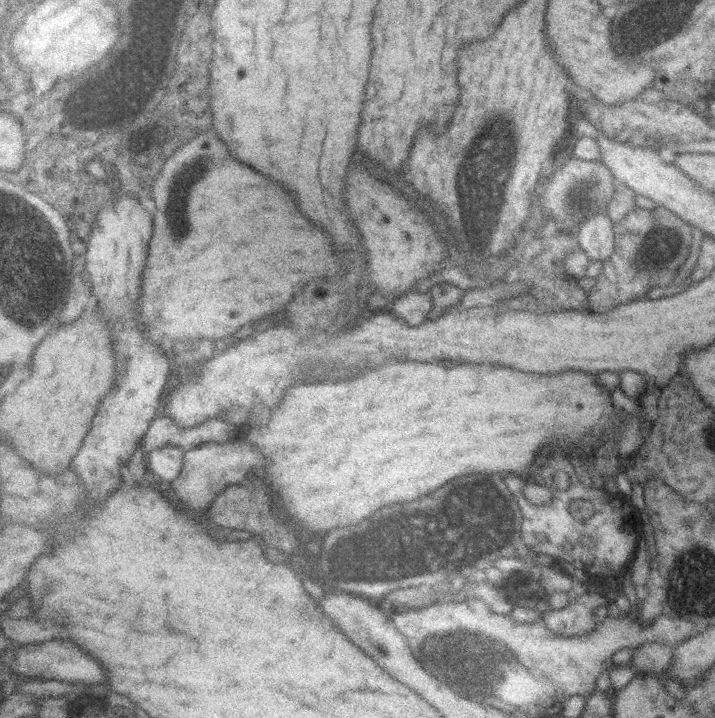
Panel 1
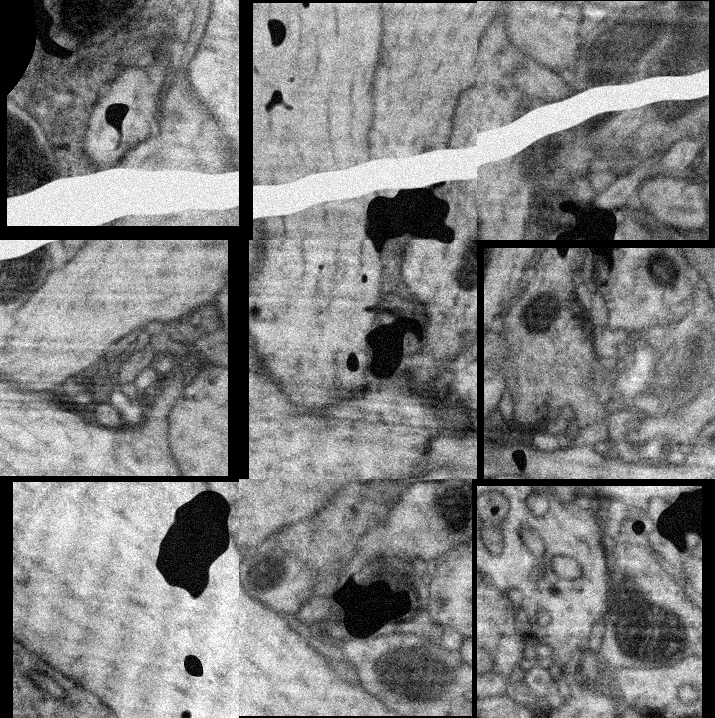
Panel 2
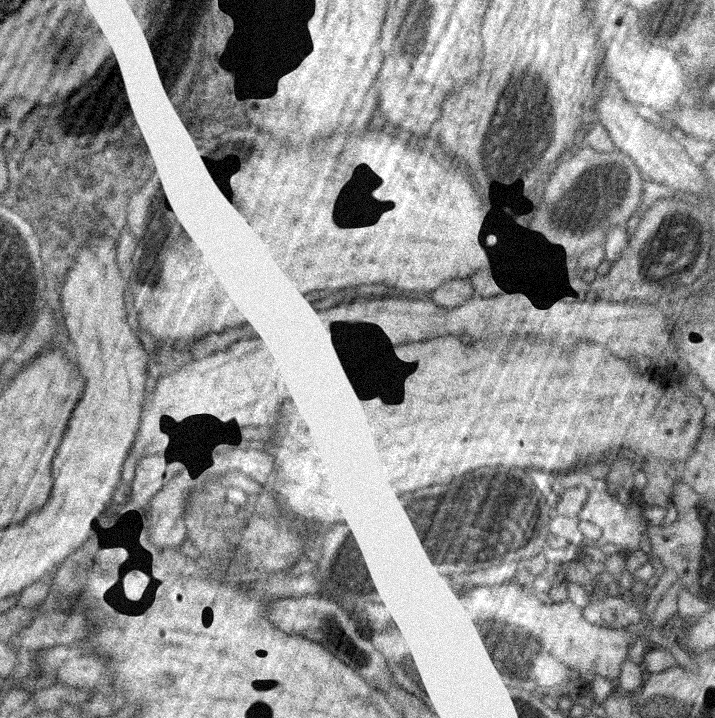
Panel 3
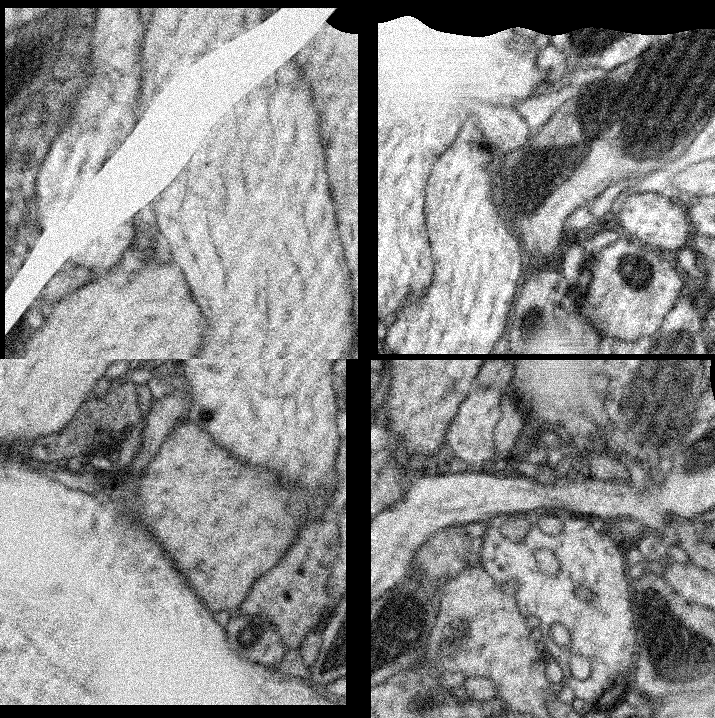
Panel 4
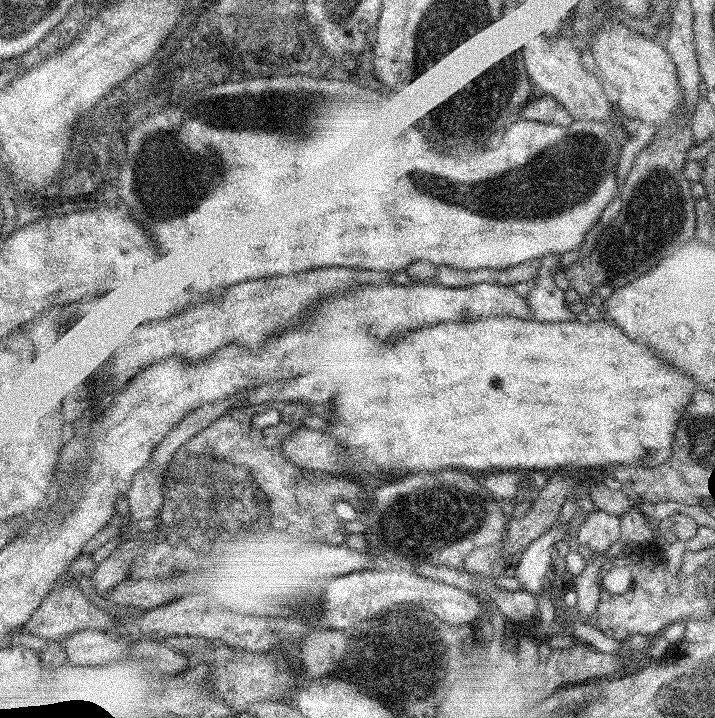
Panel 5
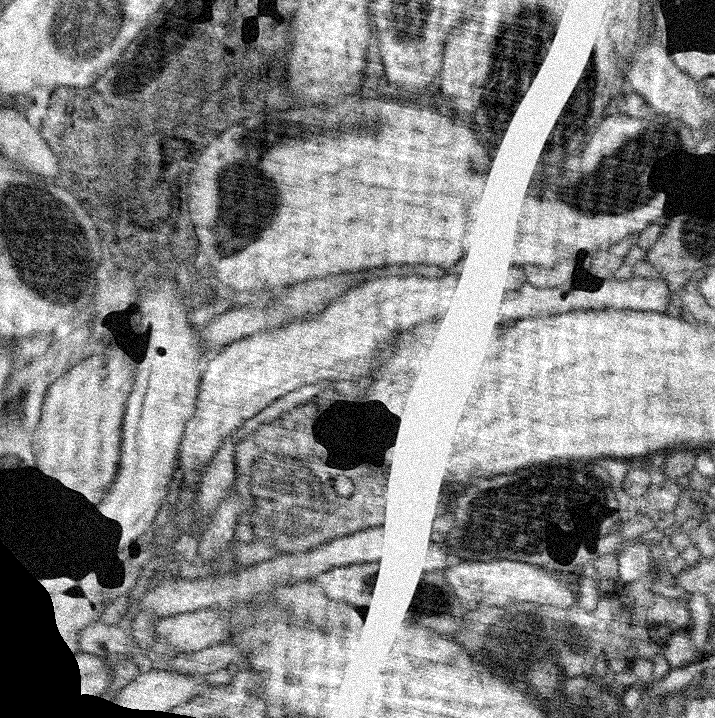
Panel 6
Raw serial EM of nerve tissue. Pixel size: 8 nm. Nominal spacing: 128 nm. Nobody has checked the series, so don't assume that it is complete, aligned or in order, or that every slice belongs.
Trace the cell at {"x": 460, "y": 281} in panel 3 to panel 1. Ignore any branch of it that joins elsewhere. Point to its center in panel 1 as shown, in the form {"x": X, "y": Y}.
{"x": 415, "y": 307}

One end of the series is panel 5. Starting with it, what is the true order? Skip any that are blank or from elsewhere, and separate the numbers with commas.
5, 6, 3, 1, 2, 4

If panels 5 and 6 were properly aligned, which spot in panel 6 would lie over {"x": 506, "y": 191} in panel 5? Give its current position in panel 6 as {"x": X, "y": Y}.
{"x": 598, "y": 185}

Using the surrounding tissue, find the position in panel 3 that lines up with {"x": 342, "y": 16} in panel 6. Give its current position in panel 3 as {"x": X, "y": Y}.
{"x": 338, "y": 38}

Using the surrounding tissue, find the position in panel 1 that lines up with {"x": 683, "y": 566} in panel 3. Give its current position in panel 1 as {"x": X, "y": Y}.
{"x": 659, "y": 578}

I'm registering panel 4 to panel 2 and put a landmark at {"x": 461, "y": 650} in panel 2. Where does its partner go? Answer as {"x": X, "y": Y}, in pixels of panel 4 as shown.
{"x": 475, "y": 685}

